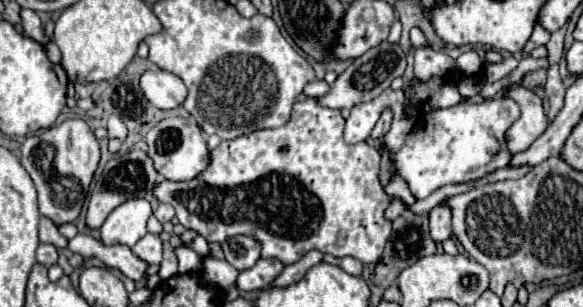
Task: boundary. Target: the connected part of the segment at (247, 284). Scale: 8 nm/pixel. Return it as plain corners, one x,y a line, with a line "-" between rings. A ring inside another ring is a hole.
259,259
251,269
239,273
237,287
243,291
267,289
281,275
283,267
285,265
279,259

